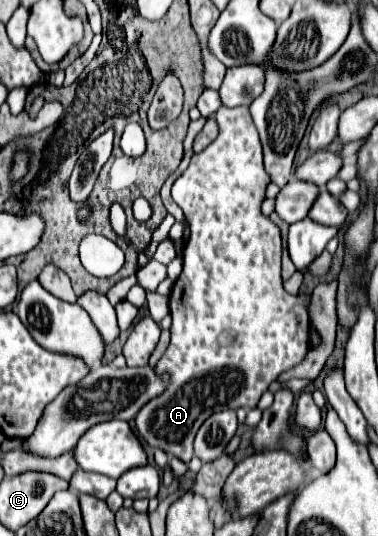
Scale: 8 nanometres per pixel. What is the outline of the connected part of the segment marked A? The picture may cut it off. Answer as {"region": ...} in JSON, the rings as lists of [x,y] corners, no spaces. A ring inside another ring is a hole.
{"region":[[[221,106],[215,114],[215,122],[219,126],[219,134],[217,138],[199,154],[195,154],[187,166],[187,170],[181,174],[181,178],[175,180],[173,184],[173,198],[175,202],[179,204],[179,208],[183,210],[187,222],[189,222],[189,228],[191,228],[191,238],[189,242],[185,244],[183,248],[183,270],[181,270],[181,276],[175,280],[173,284],[173,290],[171,290],[171,296],[169,296],[169,310],[171,310],[171,344],[167,348],[167,352],[161,356],[161,360],[157,362],[155,366],[155,374],[169,374],[169,384],[165,388],[163,394],[159,394],[157,398],[149,400],[135,416],[135,428],[137,428],[137,434],[143,442],[147,442],[153,450],[155,448],[161,448],[165,454],[169,456],[177,456],[179,460],[183,460],[185,464],[189,464],[189,460],[193,458],[193,438],[199,430],[199,426],[215,412],[221,412],[221,410],[237,410],[237,408],[255,408],[261,394],[269,388],[269,384],[285,370],[297,366],[299,362],[303,362],[307,350],[309,350],[309,314],[307,314],[307,304],[309,304],[309,294],[303,294],[300,292],[297,296],[293,294],[287,294],[281,286],[281,236],[279,236],[279,228],[261,214],[259,206],[263,202],[263,196],[265,196],[265,188],[269,184],[269,178],[267,178],[267,172],[263,168],[263,154],[261,154],[261,142],[259,142],[259,134],[255,130],[255,124],[251,120],[251,114],[249,114],[249,106],[237,106],[237,108],[225,108]]]}

